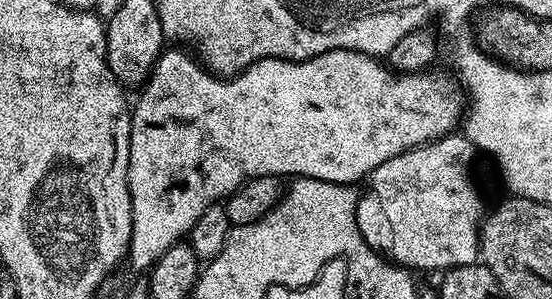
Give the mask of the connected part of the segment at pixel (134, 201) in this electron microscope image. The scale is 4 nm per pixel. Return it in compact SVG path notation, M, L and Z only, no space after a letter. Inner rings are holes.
M171 46L160 52L159 59L151 68L150 76L138 89L139 97L136 100L134 97L131 108L131 141L127 167L127 189L131 191L131 245L127 248L127 256L129 264L131 260L133 267L143 270L150 269L151 265L161 258L161 254L165 254L165 250L180 243L190 233L197 218L201 218L201 214L209 210L209 206L226 201L227 197L247 180L262 176L287 176L286 178L299 177L355 186L358 185L358 180L366 181L371 172L381 166L381 162L389 162L389 158L397 158L397 154L405 154L431 140L452 135L465 116L465 93L454 75L446 76L443 72L435 72L436 70L400 74L388 67L382 59L367 56L361 50L353 48L331 50L308 60L259 60L230 78L216 76L190 51L182 52L179 48L182 47Z

